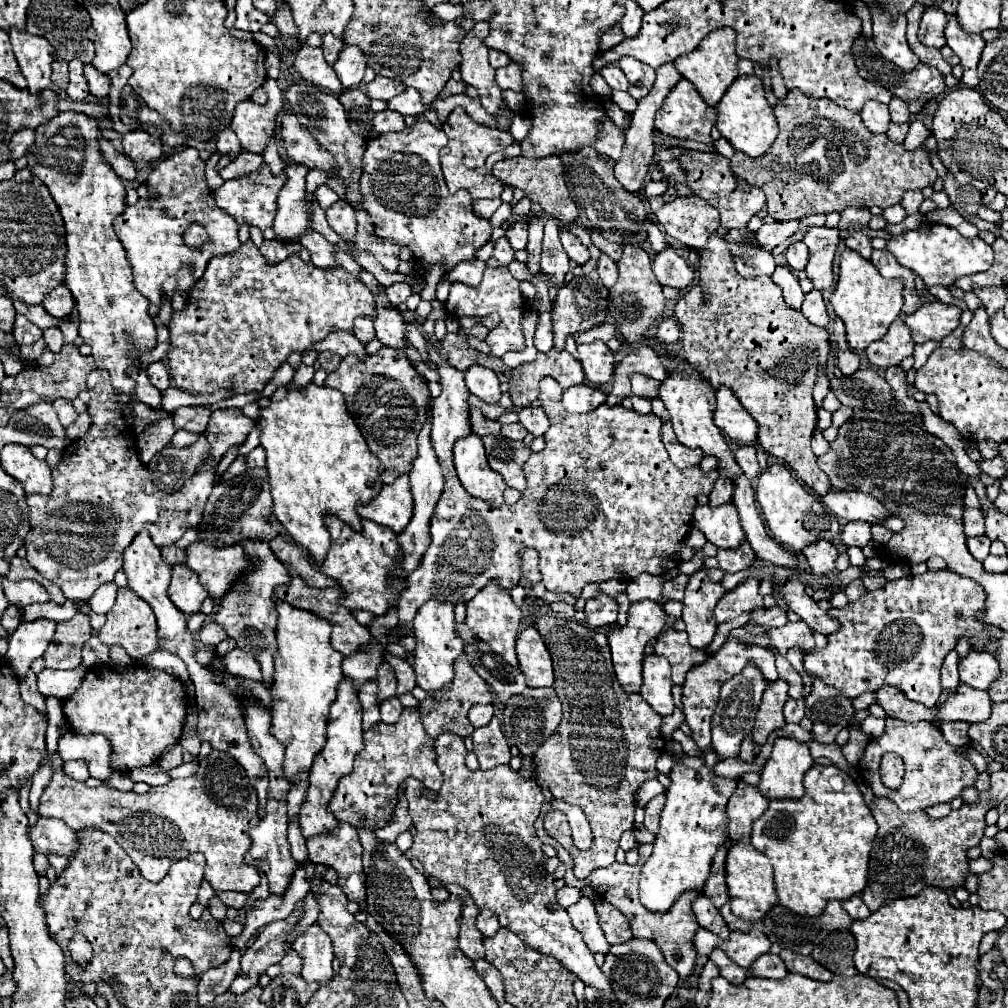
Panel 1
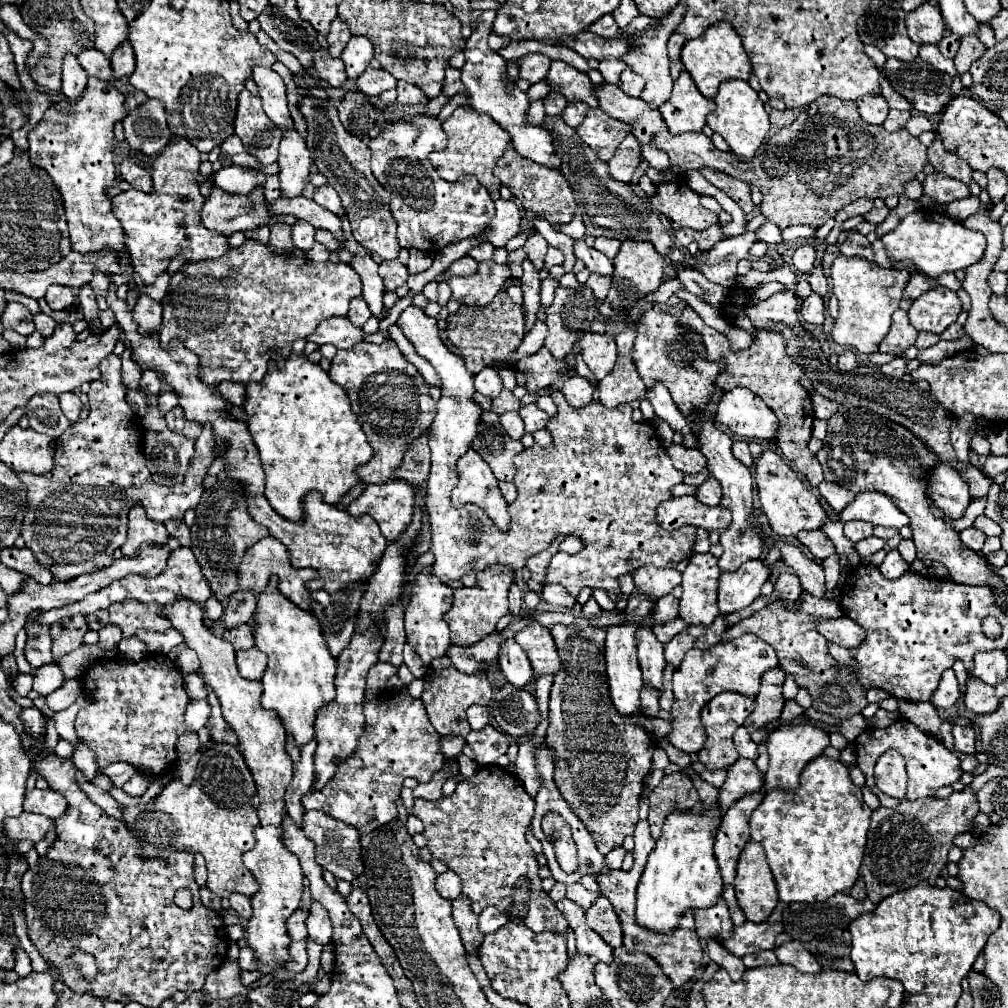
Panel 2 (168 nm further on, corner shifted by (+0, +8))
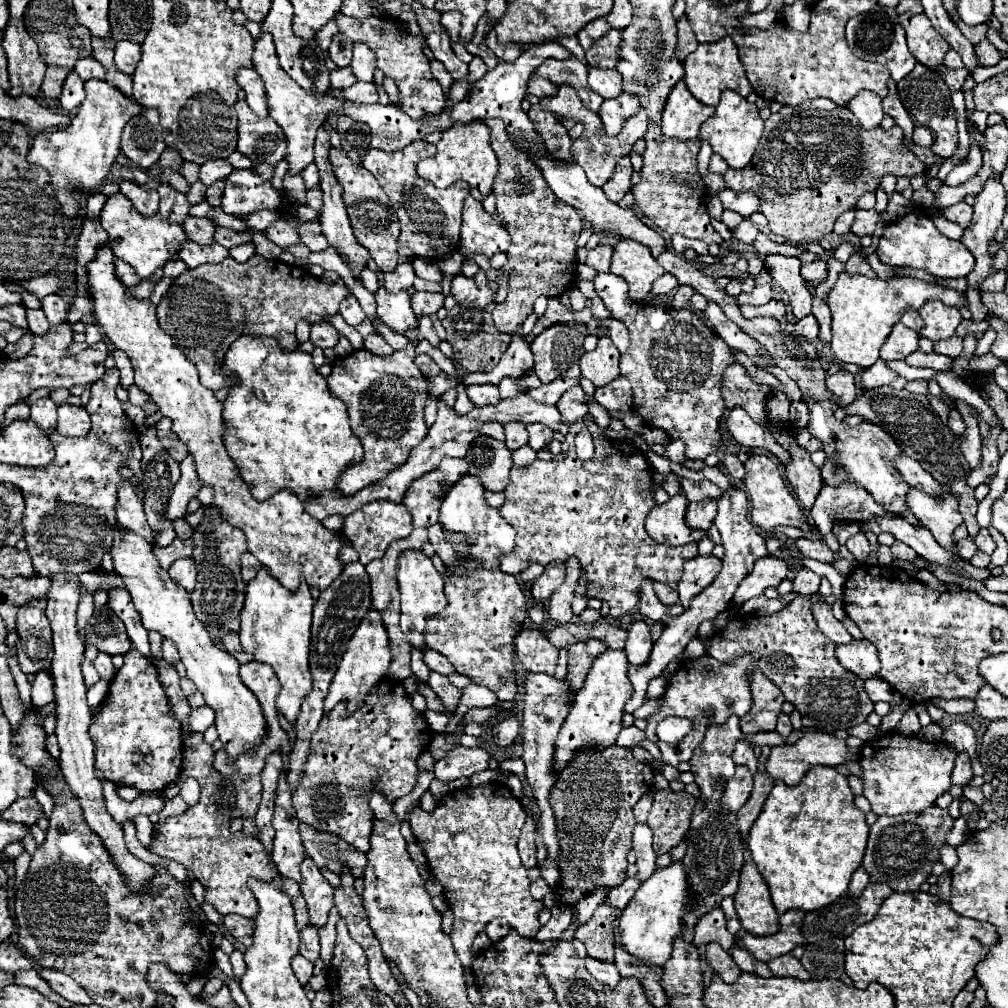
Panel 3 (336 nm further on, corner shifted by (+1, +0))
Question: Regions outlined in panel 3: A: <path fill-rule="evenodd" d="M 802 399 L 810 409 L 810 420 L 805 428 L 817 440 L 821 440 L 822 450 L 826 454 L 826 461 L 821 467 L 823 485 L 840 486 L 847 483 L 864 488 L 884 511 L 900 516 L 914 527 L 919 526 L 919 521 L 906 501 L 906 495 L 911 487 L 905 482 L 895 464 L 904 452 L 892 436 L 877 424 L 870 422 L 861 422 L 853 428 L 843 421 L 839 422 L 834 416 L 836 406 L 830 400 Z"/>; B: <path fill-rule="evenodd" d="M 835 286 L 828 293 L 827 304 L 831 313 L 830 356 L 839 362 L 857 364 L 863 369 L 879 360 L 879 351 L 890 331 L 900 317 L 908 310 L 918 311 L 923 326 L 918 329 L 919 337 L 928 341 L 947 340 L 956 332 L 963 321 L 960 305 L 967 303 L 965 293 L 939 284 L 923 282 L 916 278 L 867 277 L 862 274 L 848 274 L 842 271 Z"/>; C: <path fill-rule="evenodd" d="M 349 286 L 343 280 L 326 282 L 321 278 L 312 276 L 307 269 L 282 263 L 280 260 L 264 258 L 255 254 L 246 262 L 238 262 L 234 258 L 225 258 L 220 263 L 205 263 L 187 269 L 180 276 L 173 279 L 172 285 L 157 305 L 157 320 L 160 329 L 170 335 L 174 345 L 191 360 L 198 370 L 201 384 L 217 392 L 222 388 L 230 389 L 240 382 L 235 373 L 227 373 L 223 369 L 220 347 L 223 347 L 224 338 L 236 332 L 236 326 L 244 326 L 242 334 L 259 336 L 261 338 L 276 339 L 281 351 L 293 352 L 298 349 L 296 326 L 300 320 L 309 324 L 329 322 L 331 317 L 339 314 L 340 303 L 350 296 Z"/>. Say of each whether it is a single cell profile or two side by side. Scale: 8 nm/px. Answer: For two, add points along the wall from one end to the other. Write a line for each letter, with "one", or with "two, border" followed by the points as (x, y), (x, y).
A: one
B: two, border (958, 307), (948, 305), (940, 298), (933, 298), (928, 299), (918, 310)
C: one

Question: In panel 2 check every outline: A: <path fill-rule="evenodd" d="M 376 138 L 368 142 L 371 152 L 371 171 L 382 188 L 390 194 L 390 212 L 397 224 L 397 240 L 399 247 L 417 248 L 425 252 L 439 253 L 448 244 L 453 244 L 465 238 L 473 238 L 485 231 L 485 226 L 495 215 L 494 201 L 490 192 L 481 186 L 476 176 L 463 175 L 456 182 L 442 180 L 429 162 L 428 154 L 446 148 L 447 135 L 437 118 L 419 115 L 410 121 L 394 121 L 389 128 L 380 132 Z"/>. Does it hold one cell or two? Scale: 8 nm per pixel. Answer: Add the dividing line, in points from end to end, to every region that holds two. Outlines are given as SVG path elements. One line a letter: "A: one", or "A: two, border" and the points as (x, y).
A: one

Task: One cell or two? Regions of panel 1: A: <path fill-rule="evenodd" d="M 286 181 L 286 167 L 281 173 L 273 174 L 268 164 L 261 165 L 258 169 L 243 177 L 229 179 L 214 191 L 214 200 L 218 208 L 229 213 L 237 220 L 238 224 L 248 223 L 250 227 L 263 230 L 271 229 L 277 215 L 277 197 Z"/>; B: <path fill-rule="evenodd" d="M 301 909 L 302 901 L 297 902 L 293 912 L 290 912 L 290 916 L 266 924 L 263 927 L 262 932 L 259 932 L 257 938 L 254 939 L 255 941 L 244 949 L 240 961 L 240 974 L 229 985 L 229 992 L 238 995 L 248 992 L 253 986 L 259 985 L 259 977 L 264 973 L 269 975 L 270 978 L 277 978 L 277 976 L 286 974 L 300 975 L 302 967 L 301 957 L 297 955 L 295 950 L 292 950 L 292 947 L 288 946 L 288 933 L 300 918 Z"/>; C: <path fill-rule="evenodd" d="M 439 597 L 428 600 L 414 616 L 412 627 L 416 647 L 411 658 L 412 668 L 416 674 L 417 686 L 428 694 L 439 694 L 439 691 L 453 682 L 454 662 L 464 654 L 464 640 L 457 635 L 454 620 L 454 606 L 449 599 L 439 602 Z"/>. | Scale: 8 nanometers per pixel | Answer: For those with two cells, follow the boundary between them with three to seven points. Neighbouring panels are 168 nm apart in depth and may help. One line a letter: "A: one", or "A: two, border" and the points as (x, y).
A: one
B: two, border (291, 950), (280, 960), (273, 963), (266, 972)
C: one

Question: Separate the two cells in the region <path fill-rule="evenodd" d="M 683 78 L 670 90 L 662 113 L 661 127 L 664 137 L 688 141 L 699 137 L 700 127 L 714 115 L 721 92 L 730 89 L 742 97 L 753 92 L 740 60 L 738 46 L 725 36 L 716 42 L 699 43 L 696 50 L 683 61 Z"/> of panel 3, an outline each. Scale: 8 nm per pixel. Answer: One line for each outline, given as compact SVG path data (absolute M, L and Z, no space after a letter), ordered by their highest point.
M725 36L716 42L699 43L696 50L688 54L683 61L684 74L681 79L686 83L688 91L699 102L716 107L719 104L721 92L730 89L742 97L753 92L752 85L746 76L745 68L740 60L738 46L734 40Z
M680 80L670 90L662 113L664 137L688 141L699 137L700 127L714 115L715 107L699 102Z

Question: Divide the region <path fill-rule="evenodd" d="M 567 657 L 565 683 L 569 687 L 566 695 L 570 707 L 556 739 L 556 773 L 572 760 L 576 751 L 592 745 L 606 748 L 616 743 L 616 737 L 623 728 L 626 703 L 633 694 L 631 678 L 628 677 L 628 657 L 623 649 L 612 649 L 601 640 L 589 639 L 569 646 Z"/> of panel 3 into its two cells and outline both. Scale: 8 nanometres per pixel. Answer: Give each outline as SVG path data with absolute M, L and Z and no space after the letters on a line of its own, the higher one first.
M589 639L584 642L577 642L568 647L568 674L565 676L565 683L569 687L567 697L569 701L574 701L577 692L583 688L584 681L592 668L593 660L605 652L607 644L601 640Z
M607 647L593 660L583 688L570 702L568 716L564 719L556 739L554 768L556 773L572 760L573 754L584 747L599 745L609 747L616 743L616 737L622 730L622 718L628 700L632 699L633 687L628 677L629 662L626 651Z

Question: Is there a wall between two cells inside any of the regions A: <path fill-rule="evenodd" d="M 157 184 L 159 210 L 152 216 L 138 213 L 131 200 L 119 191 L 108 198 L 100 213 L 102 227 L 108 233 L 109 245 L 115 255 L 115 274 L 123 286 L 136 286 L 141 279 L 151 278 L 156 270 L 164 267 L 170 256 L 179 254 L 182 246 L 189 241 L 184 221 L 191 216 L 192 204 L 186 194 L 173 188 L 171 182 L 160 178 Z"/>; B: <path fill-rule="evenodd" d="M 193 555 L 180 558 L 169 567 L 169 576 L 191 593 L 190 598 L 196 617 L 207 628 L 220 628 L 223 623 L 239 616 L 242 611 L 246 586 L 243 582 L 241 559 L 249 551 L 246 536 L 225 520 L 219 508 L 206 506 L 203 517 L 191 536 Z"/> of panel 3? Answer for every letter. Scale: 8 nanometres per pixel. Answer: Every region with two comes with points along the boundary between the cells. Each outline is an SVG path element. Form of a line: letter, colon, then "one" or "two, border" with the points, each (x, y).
A: two, border (115, 257), (125, 261), (141, 278)
B: two, border (192, 557), (196, 569), (196, 582), (192, 592)

